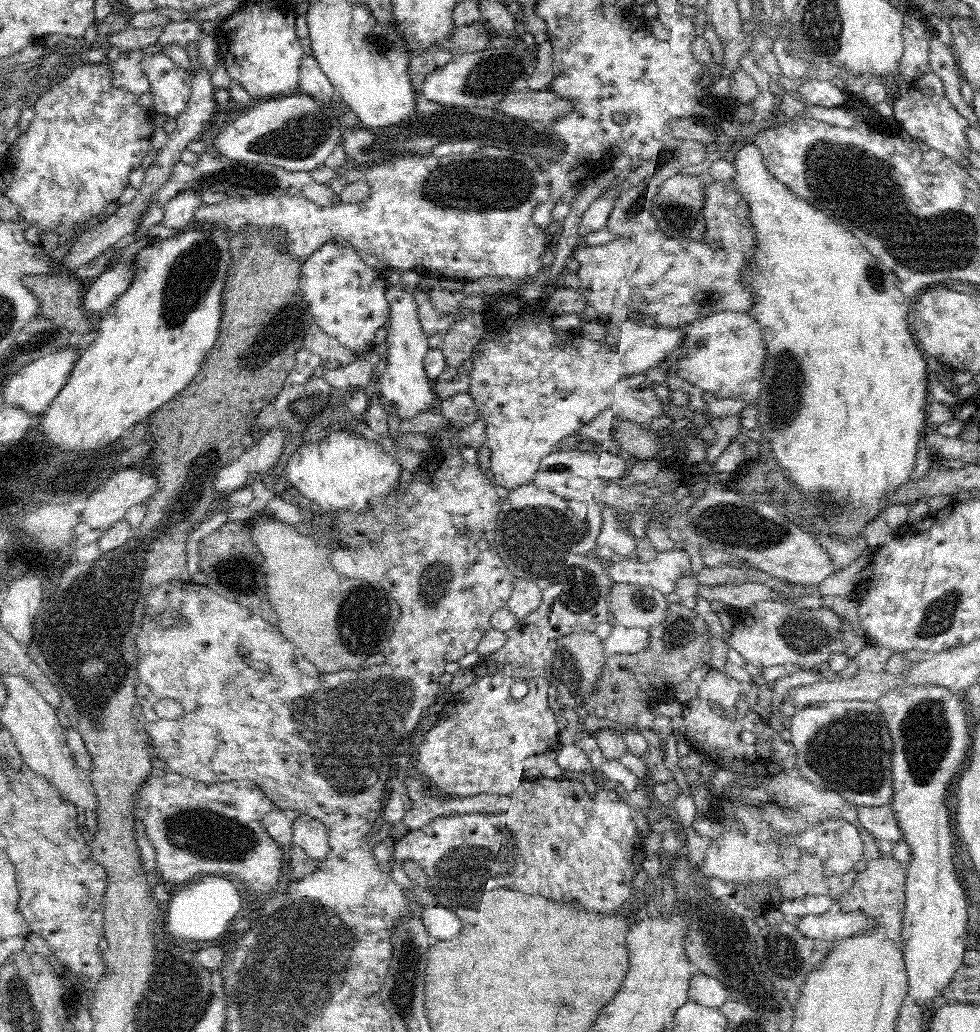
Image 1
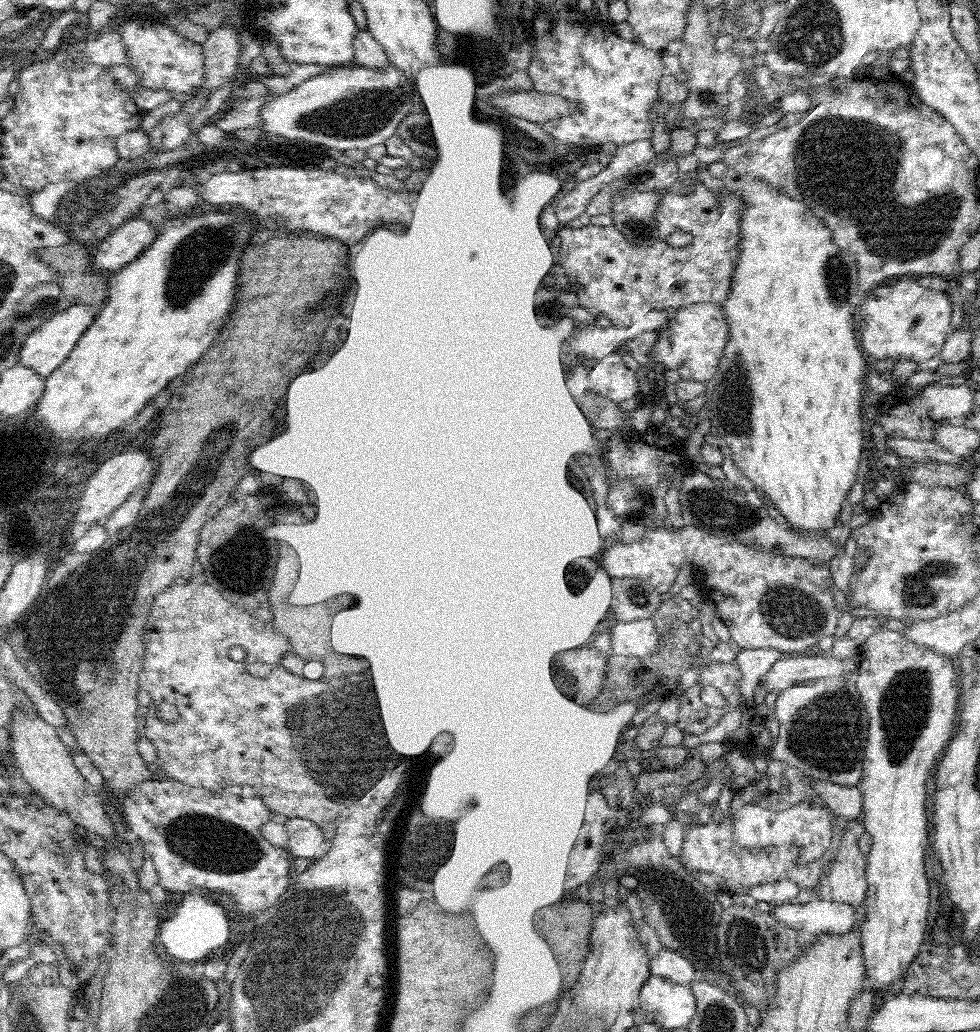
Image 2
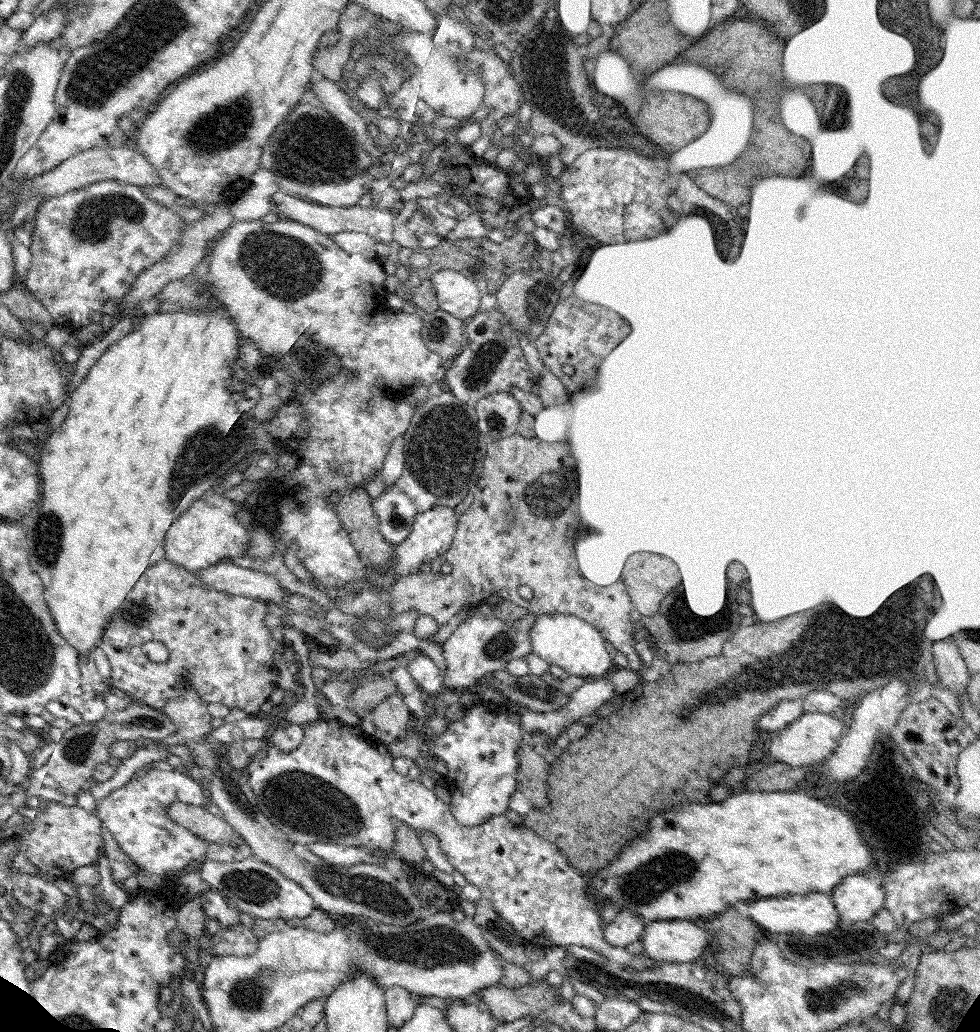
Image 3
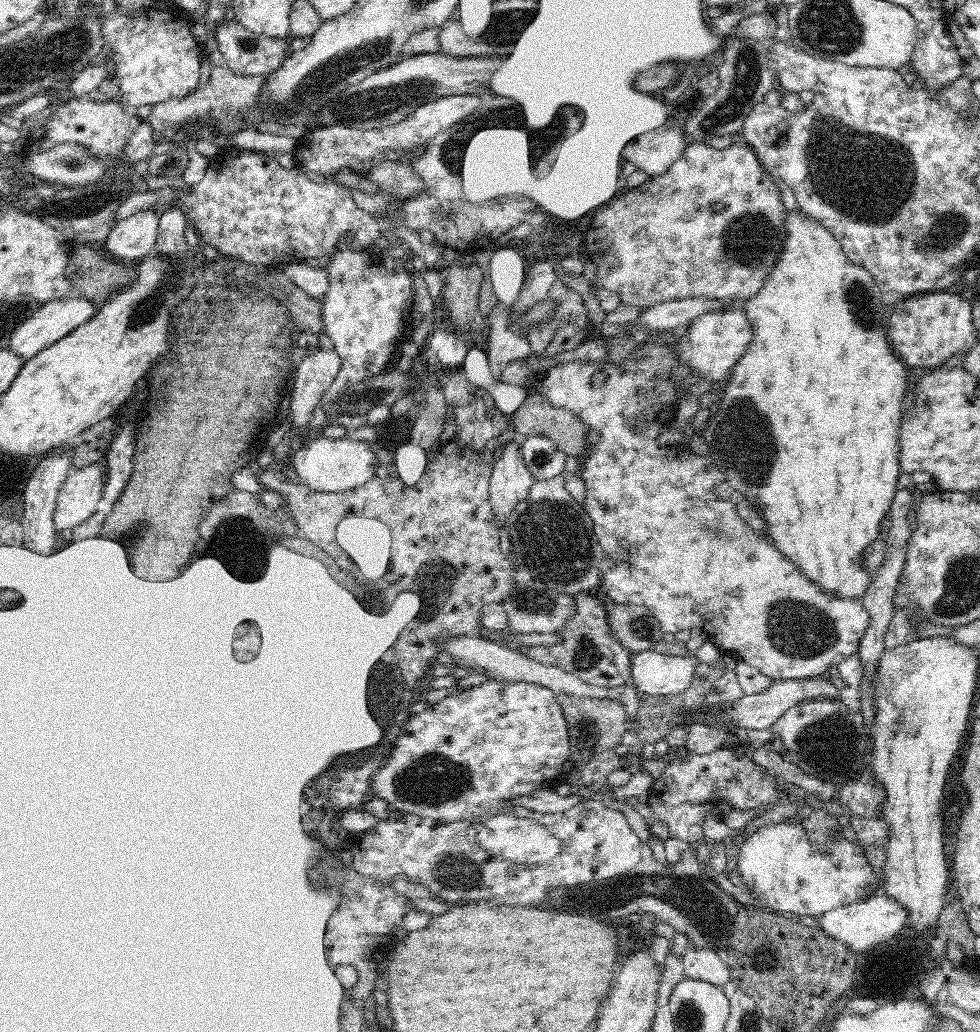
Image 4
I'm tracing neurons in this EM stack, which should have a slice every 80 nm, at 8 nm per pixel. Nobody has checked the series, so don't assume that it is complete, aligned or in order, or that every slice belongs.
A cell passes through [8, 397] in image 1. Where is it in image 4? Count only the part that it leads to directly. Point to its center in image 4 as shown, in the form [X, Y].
[57, 318]

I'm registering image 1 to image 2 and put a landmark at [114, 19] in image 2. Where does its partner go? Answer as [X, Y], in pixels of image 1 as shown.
[124, 43]

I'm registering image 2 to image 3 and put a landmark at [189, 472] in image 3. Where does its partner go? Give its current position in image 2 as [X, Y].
[740, 410]

